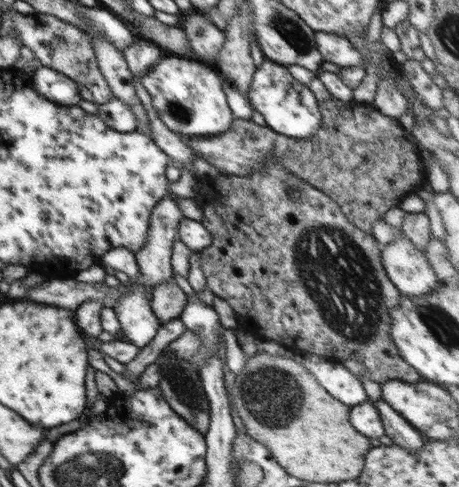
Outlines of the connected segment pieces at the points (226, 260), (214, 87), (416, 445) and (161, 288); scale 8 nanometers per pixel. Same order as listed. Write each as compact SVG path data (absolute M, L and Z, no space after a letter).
M270 158L262 168L258 166L253 170L253 174L248 176L235 176L219 173L216 178L200 177L199 188L195 191L194 201L200 206L203 212L204 225L212 235L211 246L204 248L200 254L200 261L207 285L210 290L220 298L230 304L230 308L237 314L237 324L248 334L252 334L259 341L276 341L281 345L294 348L297 352L311 353L312 355L322 356L323 359L334 358L334 361L342 363L344 360L356 360L364 364L366 376L378 384L386 380L403 380L407 383L415 383L424 380L423 376L408 364L399 354L397 346L390 336L392 319L390 310L398 306L401 292L388 279L381 260L381 251L378 249L378 242L373 235L366 234L358 226L354 226L343 210L330 197L320 190L313 188L304 180L289 174L274 158Z
M165 52L154 68L138 79L150 94L160 120L171 132L184 138L216 137L237 122L222 88L223 78L213 65Z
M381 399L372 401L372 403L378 408L385 434L393 440L394 445L408 450L409 453L416 452L424 446L427 439L423 434L416 430L401 414L398 414L398 411L394 410L386 401Z
M164 281L152 290L150 307L162 324L179 318L186 303L188 303L186 293L174 281Z

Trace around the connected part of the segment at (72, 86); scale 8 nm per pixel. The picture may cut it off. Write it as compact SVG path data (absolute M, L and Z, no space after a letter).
M39 65L34 73L34 90L59 105L78 105L78 84L64 74Z

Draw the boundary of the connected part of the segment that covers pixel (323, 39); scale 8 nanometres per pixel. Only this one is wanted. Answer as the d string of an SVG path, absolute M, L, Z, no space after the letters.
M315 32L315 46L326 62L342 68L362 65L362 53L352 45L350 39L342 35Z

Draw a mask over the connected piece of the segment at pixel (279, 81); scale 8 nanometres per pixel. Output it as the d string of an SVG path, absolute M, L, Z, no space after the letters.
M265 60L254 71L250 89L246 96L253 109L262 114L268 129L292 138L306 139L321 130L323 117L315 94L305 84L296 80L285 65Z

